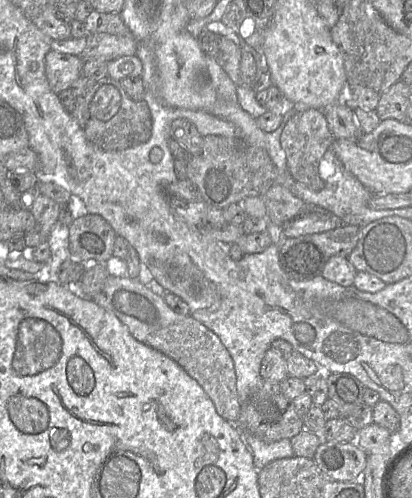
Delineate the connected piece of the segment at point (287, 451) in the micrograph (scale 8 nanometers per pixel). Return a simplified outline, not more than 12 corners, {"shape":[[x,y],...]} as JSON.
{"shape":[[244,439],[258,470],[274,460],[295,456],[290,439]]}

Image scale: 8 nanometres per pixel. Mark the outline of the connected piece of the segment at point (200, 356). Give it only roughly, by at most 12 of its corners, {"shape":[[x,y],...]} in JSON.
{"shape":[[139,279],[92,298],[178,363],[236,424],[234,362],[219,337]]}

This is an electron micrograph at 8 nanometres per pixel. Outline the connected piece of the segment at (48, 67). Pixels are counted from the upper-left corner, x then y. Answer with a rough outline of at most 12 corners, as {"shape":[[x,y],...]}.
{"shape":[[50,50],[45,73],[56,94],[82,75],[78,55]]}

